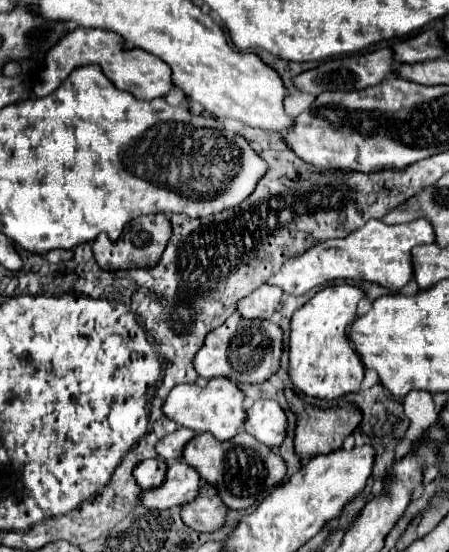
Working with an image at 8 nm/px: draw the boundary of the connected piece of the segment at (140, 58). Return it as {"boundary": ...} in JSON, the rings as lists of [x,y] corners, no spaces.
{"boundary":[[[76,27],[76,29],[68,31],[46,53],[42,69],[32,79],[32,95],[34,97],[50,95],[52,91],[56,91],[60,87],[60,83],[70,75],[70,71],[74,67],[86,65],[86,63],[100,65],[102,71],[106,73],[106,77],[114,83],[114,87],[118,87],[120,91],[128,91],[136,99],[142,99],[142,101],[152,101],[156,97],[164,97],[170,91],[170,87],[172,87],[170,67],[166,67],[166,63],[162,59],[158,59],[158,57],[154,57],[154,55],[150,55],[150,53],[146,53],[142,49],[124,51],[122,43],[120,43],[120,37],[112,35],[110,31]]]}

